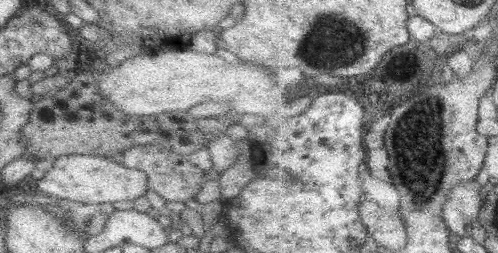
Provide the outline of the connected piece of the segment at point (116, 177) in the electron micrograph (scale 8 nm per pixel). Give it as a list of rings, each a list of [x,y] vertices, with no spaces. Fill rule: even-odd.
[[[61,155],[53,159],[52,167],[36,181],[37,193],[83,204],[113,204],[115,201],[132,201],[146,193],[147,175],[140,170],[118,165],[113,160],[86,155]]]

